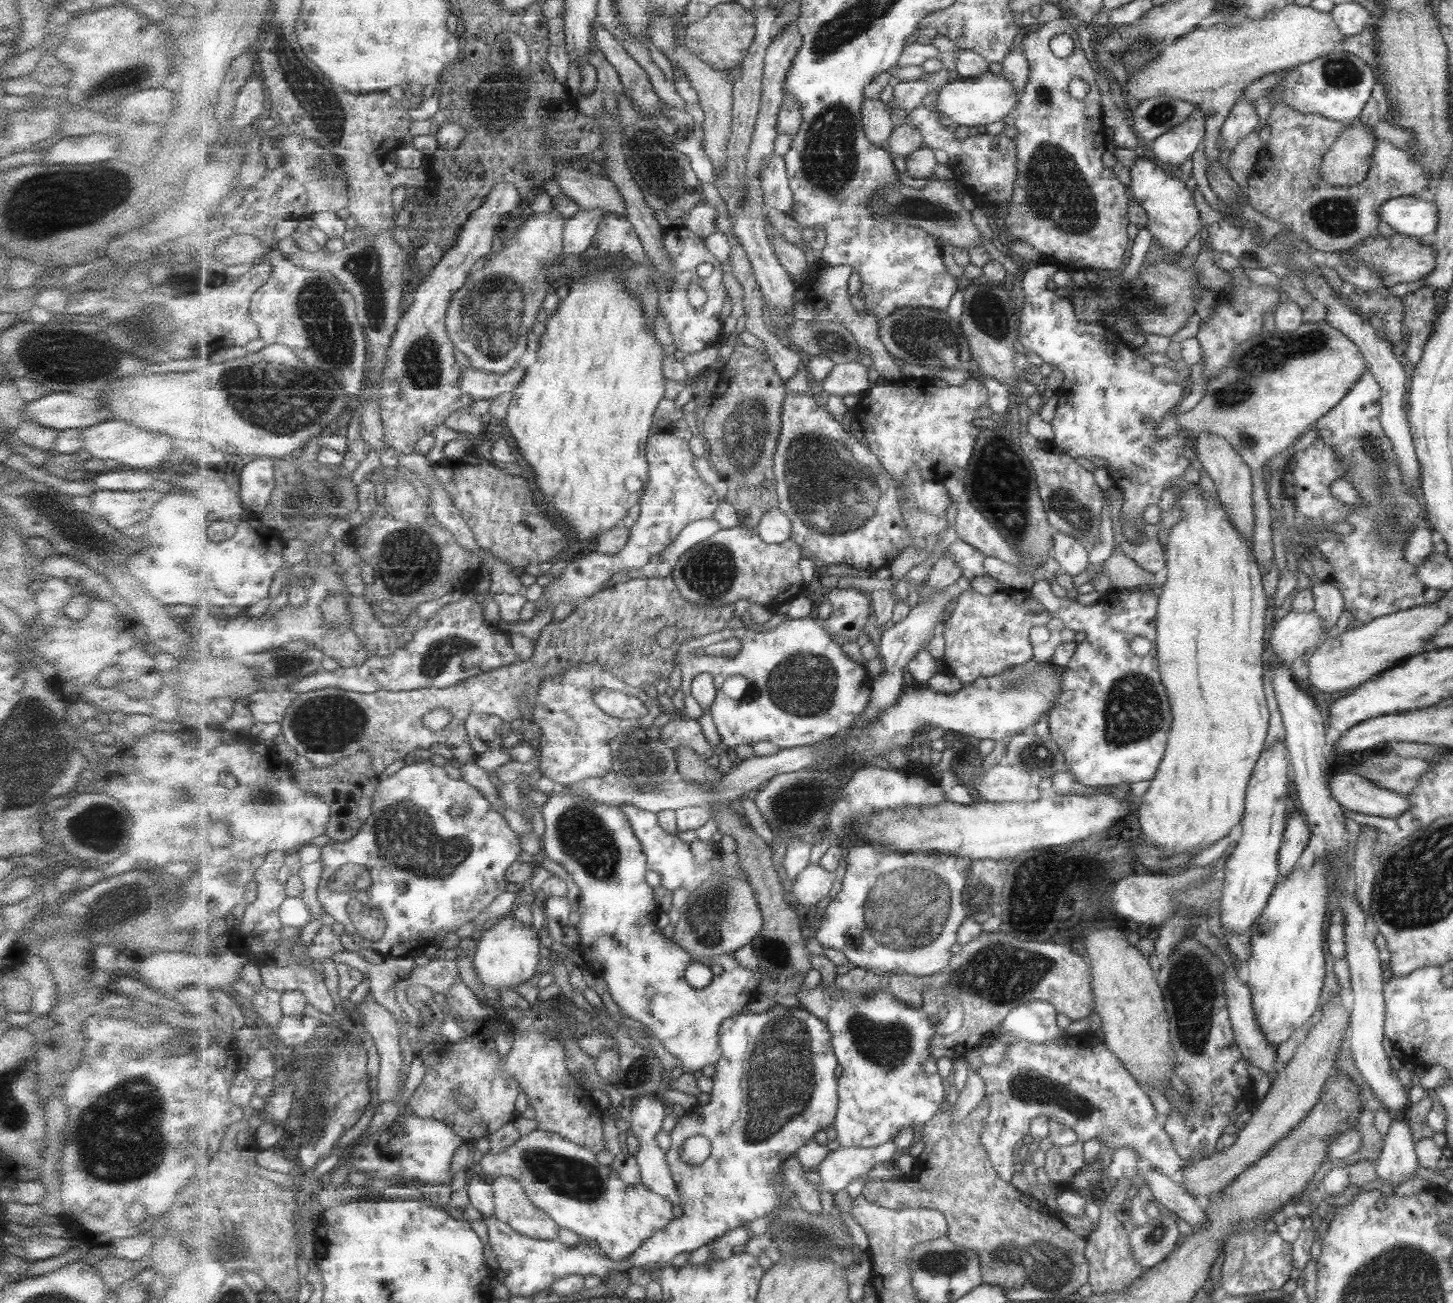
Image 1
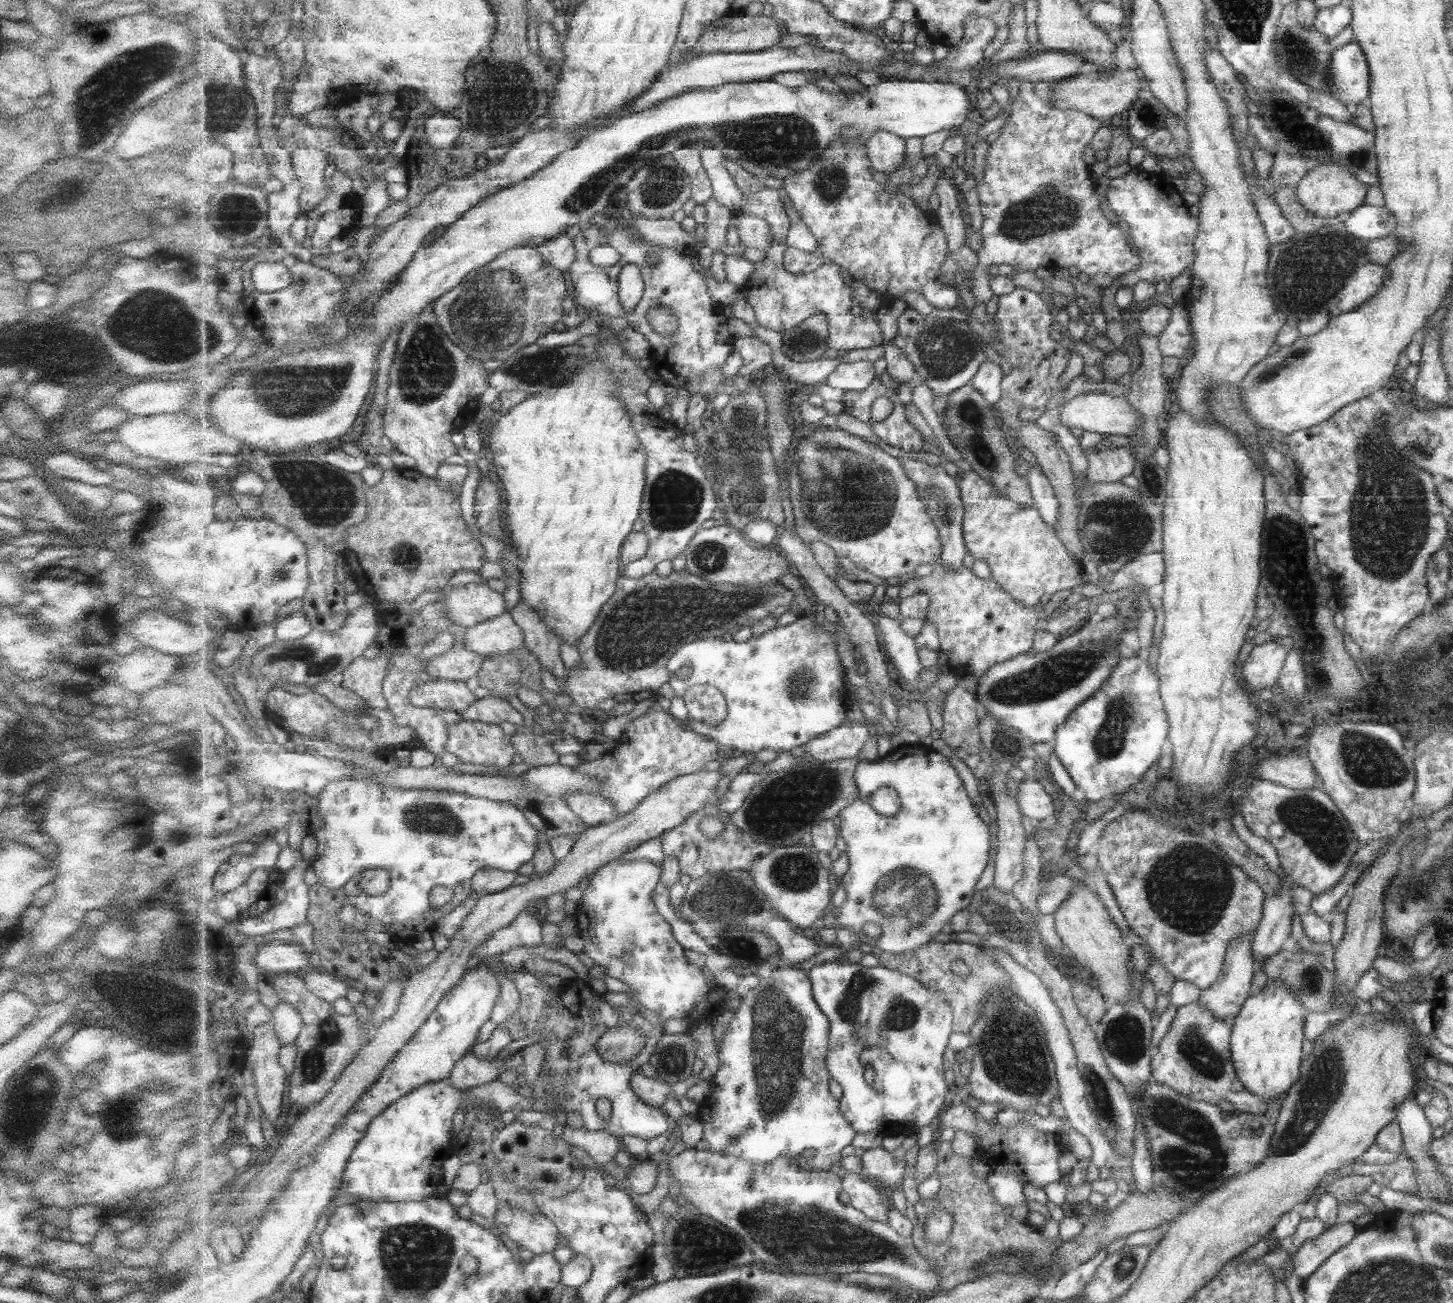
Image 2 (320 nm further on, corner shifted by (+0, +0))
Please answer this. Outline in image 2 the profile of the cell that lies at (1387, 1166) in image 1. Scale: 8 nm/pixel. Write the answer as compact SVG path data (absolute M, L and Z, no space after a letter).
M1335 1223L1319 1234L1305 1241L1292 1254L1290 1261L1295 1274L1306 1279L1333 1251L1345 1246L1357 1232L1353 1223Z

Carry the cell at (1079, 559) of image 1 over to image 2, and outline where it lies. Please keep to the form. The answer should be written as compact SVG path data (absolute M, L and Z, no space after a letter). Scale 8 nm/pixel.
M1038 463L1030 466L1026 477L1030 482L1035 510L1039 511L1045 522L1056 528L1061 505L1059 505L1057 493L1051 485L1049 477L1043 472Z

